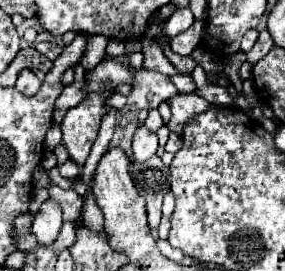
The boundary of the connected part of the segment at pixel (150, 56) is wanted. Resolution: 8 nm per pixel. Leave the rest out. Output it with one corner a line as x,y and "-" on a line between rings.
147,37
143,41
143,55
145,55
145,63
143,63
145,69
153,69
153,71
159,71
159,73
169,73
169,75
177,75
179,73
169,63
169,59
163,55
163,49
157,43
153,43
151,37

